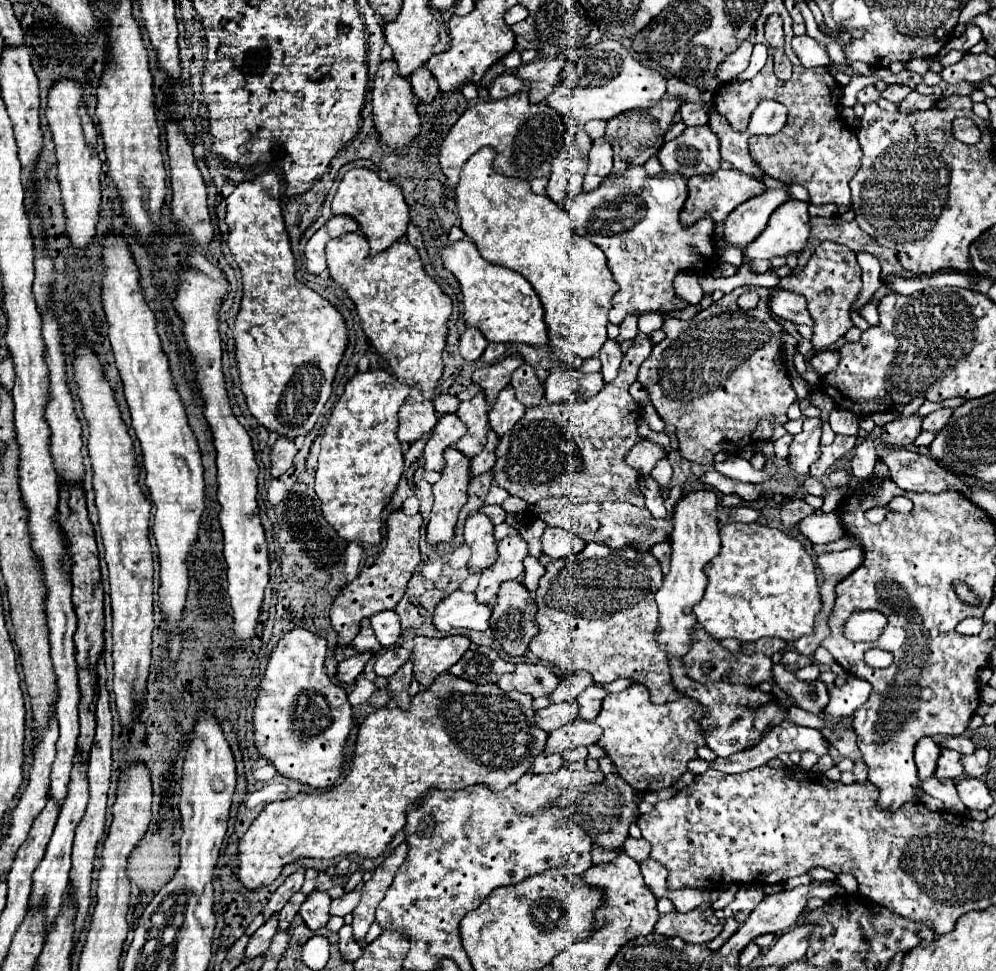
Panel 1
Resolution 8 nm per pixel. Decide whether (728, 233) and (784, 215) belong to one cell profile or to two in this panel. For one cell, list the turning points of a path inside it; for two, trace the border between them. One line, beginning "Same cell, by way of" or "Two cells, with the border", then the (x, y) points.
Two cells, with the border (743, 250), (767, 228), (773, 212), (790, 199)

